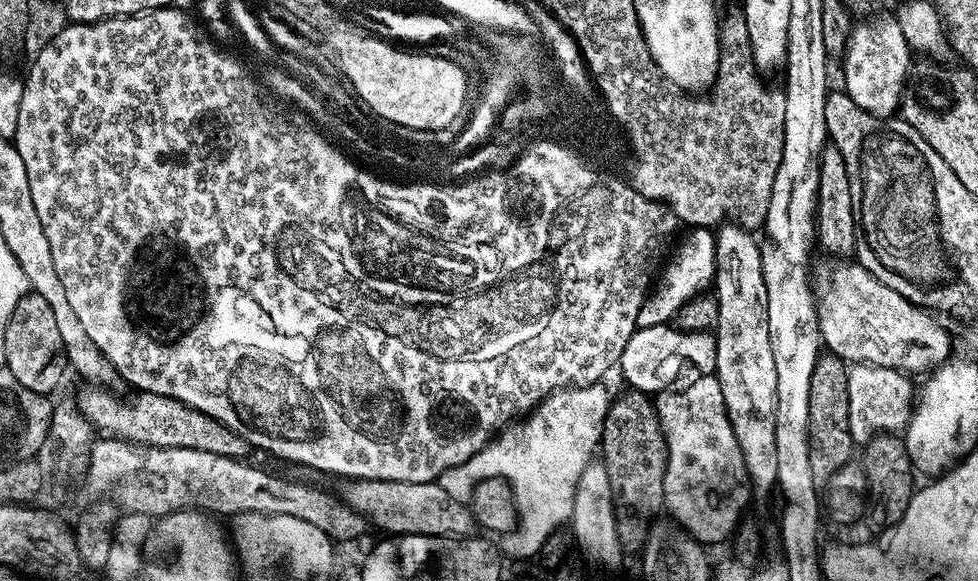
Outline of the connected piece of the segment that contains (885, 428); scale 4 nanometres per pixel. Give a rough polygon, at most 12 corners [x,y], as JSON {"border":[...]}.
{"border":[[852,364],[853,441],[900,434],[914,384],[897,368]]}

